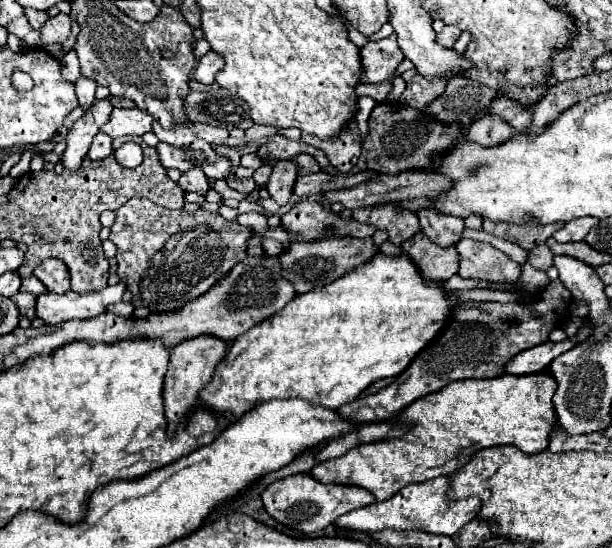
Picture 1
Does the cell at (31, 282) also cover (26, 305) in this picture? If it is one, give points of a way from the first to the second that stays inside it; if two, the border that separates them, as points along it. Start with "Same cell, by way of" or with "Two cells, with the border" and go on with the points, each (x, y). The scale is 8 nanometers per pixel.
Two cells, with the border (20, 291), (22, 293), (32, 294), (36, 297)

